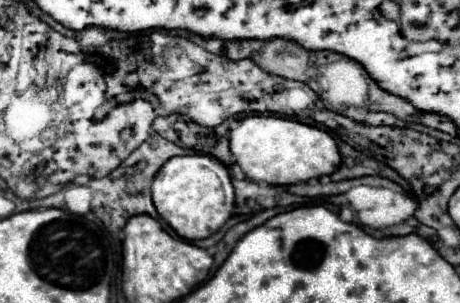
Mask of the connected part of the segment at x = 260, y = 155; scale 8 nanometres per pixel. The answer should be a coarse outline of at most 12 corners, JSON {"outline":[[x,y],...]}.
{"outline":[[242,119],[230,151],[250,181],[294,185],[342,163],[326,131]]}

